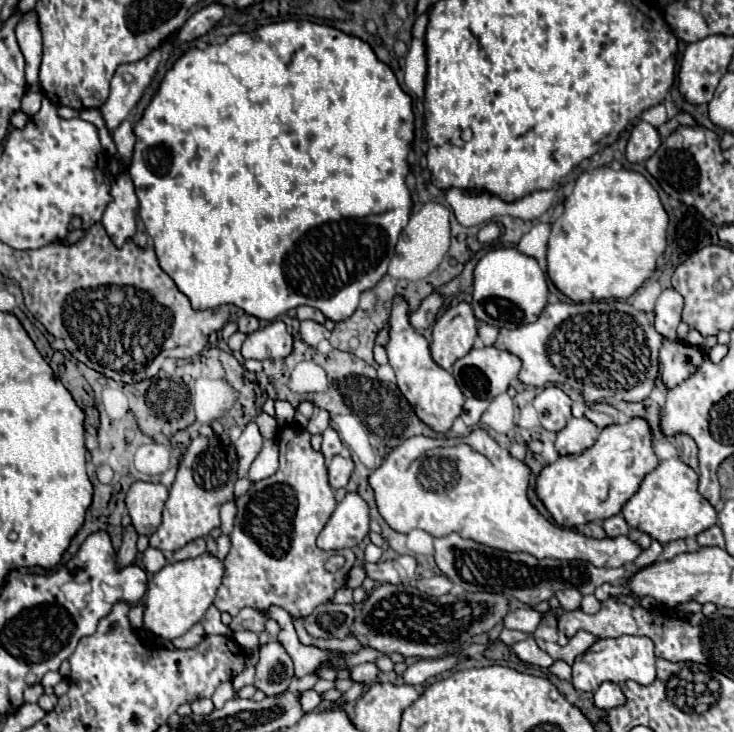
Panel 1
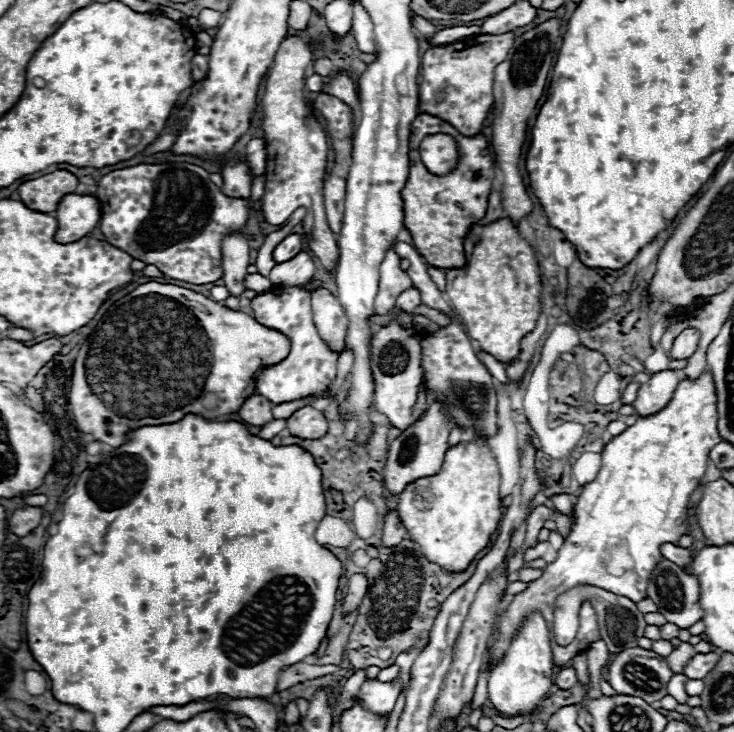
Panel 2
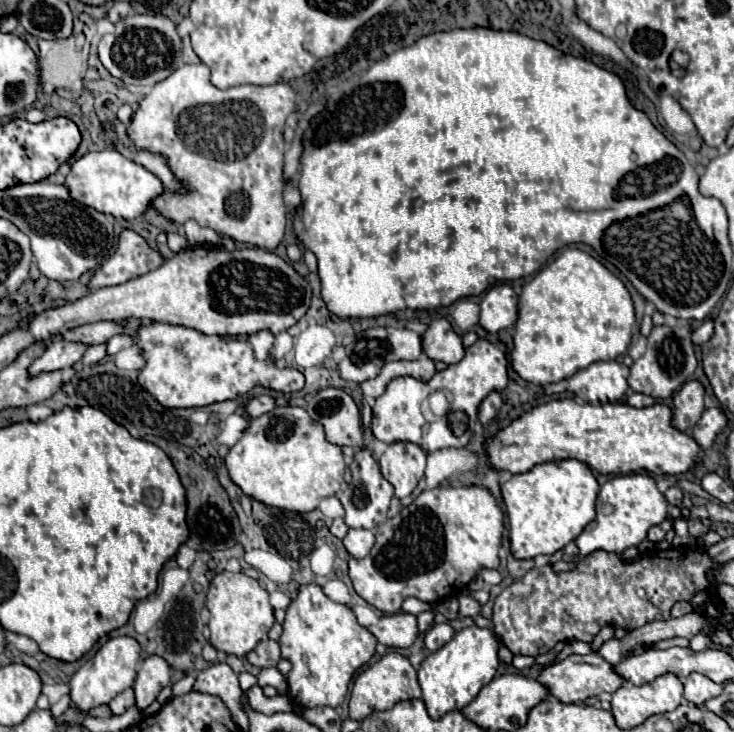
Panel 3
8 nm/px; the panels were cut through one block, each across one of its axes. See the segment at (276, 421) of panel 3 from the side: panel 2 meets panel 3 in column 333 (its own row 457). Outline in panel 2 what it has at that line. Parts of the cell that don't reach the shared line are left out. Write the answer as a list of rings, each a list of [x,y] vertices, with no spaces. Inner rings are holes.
[[[476,438],[474,442],[448,448],[440,472],[408,484],[396,510],[428,560],[448,570],[464,570],[490,542],[502,516],[500,474],[488,440]]]

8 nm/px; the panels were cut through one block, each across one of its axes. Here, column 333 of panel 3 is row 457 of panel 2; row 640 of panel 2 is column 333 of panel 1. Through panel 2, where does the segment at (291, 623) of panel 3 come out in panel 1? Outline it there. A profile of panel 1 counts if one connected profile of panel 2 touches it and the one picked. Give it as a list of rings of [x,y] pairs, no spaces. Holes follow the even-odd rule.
[[[292,424],[292,426],[282,426],[276,438],[280,448],[280,466],[276,474],[252,484],[250,490],[236,500],[238,514],[236,514],[234,530],[230,534],[232,548],[224,558],[226,574],[214,598],[214,606],[220,612],[228,612],[230,616],[236,616],[244,606],[260,608],[266,612],[272,604],[276,604],[284,608],[290,616],[306,618],[308,614],[312,614],[316,606],[328,602],[334,596],[334,592],[344,586],[346,576],[354,564],[352,550],[340,550],[336,554],[342,554],[346,558],[346,564],[336,572],[328,572],[324,568],[324,562],[330,556],[334,556],[334,552],[324,552],[316,548],[316,536],[332,516],[336,508],[336,500],[334,500],[334,490],[328,484],[328,470],[324,464],[324,456],[322,452],[316,452],[310,446],[310,432]]]

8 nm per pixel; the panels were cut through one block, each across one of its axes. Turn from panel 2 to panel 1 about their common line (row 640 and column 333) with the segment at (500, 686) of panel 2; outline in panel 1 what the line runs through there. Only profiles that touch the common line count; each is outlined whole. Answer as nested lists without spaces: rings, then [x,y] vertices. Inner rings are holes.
[[[346,494],[342,502],[338,502],[336,510],[332,512],[330,520],[318,534],[316,546],[320,550],[340,550],[340,548],[354,548],[358,546],[370,530],[370,516],[368,516],[368,504],[358,494]]]

